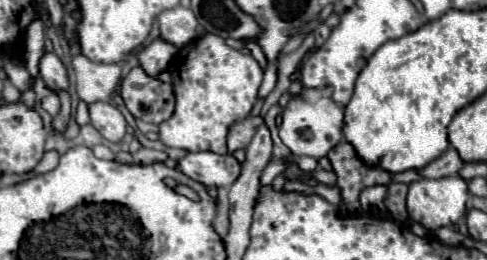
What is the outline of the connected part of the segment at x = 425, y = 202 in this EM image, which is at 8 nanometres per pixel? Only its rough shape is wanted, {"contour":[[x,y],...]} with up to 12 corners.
{"contour":[[461,176],[409,184],[407,212],[427,230],[467,212]]}

